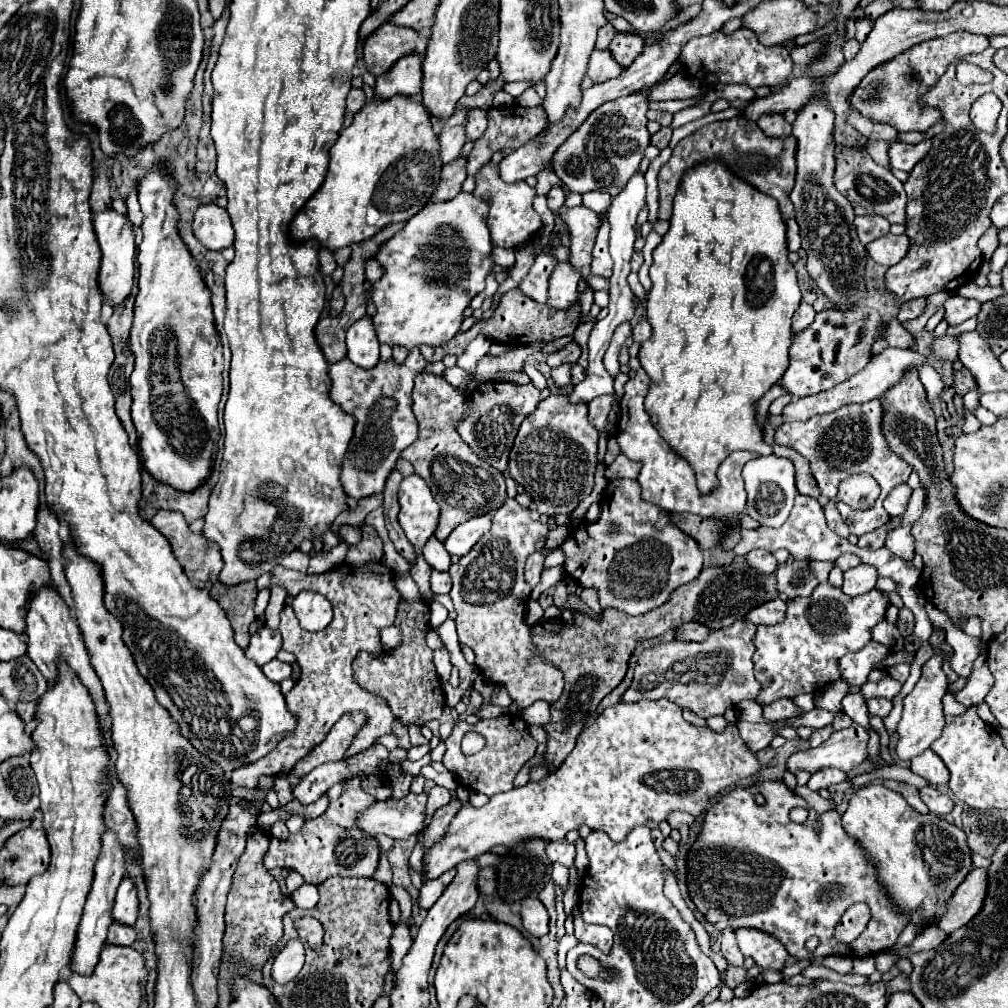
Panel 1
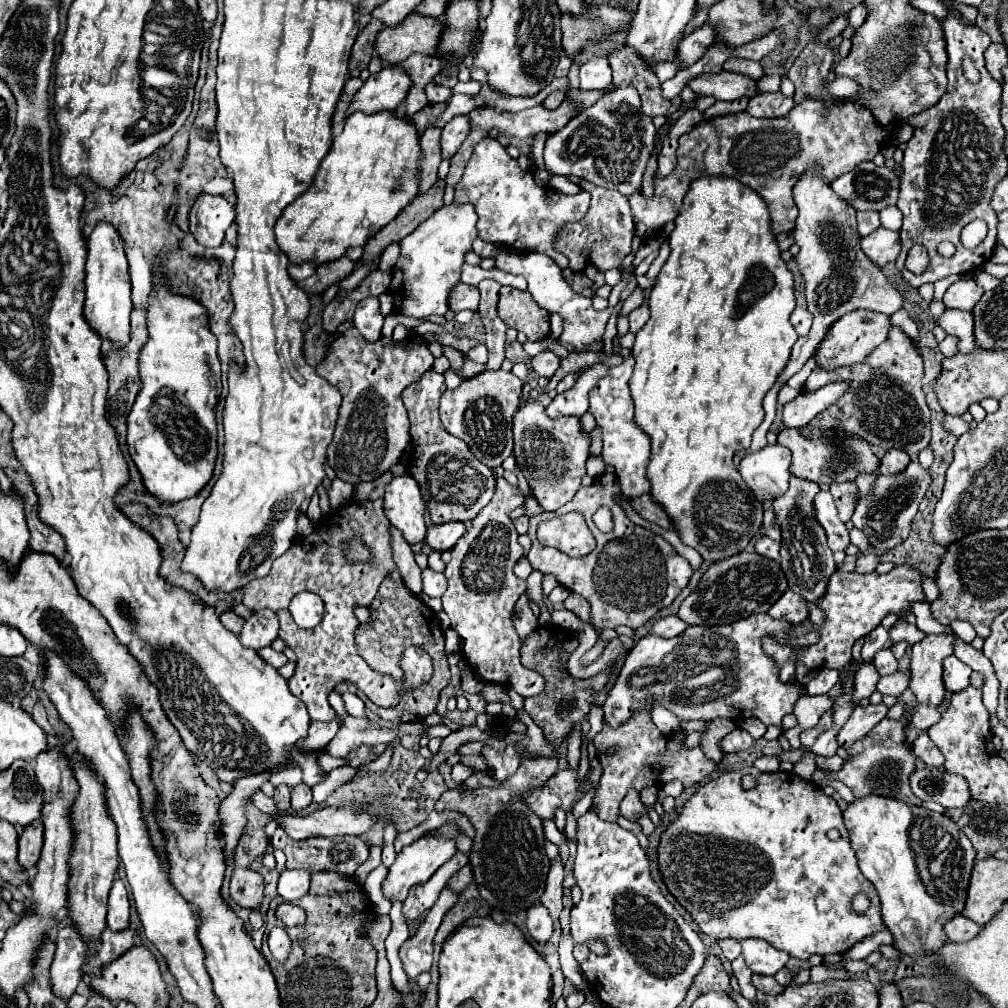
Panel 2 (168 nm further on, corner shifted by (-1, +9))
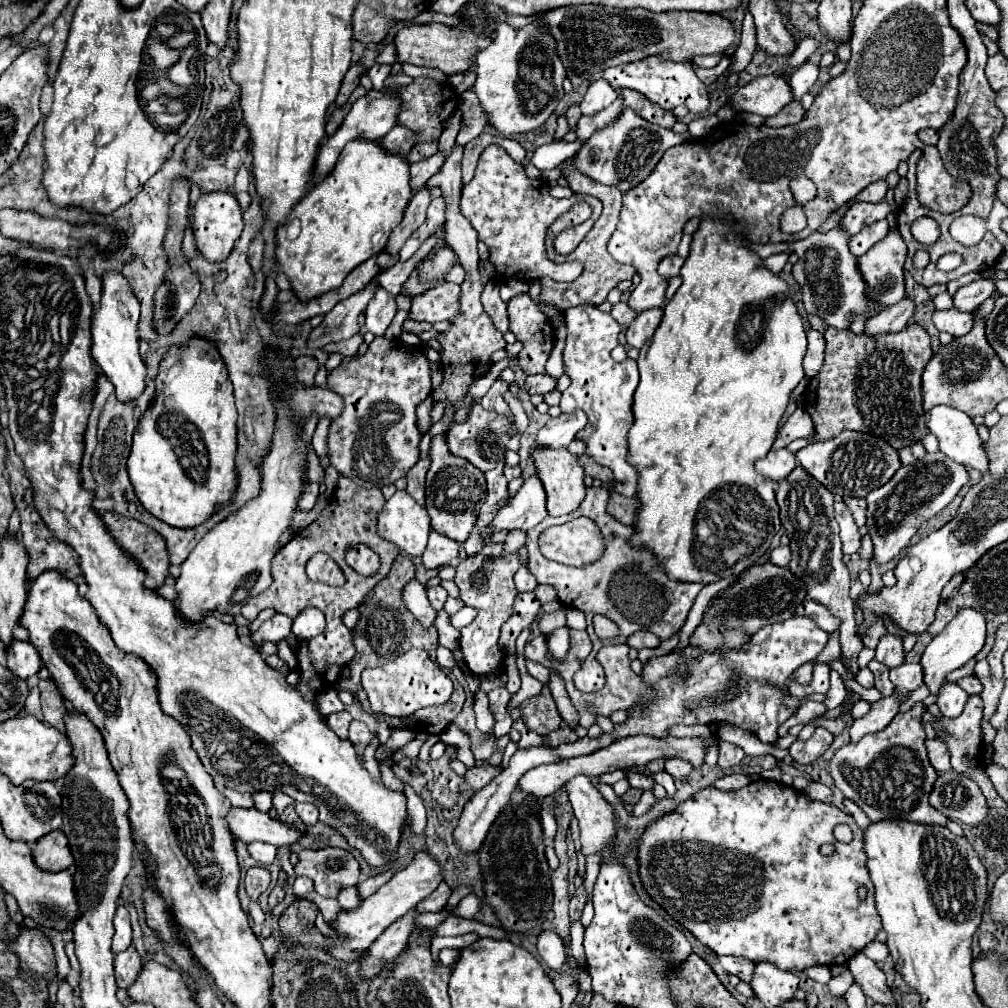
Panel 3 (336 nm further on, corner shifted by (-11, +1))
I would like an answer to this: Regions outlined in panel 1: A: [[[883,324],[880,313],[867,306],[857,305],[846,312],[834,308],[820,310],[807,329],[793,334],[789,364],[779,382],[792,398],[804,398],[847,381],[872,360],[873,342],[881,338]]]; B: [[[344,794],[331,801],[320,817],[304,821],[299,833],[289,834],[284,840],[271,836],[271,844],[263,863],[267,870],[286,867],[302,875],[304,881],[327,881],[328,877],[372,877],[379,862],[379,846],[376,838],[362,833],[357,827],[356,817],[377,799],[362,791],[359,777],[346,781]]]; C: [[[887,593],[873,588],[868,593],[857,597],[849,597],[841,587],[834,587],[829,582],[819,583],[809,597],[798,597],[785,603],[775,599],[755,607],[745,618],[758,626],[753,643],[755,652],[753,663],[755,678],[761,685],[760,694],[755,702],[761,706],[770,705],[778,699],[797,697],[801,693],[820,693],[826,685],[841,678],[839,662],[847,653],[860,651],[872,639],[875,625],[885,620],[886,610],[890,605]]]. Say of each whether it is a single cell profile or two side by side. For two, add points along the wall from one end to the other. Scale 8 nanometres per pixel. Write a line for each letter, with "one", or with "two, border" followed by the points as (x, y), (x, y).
A: one
B: one
C: two, border (787, 603), (786, 614), (782, 620), (776, 624), (760, 624), (758, 626)

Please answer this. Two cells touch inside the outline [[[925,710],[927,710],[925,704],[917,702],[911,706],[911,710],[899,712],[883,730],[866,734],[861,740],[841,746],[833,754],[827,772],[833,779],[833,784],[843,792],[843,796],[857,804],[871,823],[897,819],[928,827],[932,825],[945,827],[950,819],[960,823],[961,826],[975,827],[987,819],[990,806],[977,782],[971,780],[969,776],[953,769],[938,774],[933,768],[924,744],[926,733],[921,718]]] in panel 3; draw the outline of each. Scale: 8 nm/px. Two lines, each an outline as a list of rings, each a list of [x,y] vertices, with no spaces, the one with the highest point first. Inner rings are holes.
[[[917,702],[907,712],[899,712],[886,728],[866,734],[861,740],[841,746],[833,754],[827,772],[843,796],[859,806],[871,823],[905,820],[922,825],[947,826],[947,816],[929,803],[938,773],[927,755],[922,716],[927,707]]]
[[[953,769],[938,775],[929,803],[947,819],[967,827],[981,824],[987,819],[990,810],[977,782]]]

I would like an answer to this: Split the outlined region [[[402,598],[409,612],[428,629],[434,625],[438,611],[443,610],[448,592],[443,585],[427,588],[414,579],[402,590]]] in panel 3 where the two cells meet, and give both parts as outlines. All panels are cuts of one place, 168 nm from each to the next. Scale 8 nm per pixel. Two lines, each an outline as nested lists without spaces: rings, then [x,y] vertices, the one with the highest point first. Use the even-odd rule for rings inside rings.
[[[417,579],[410,580],[402,590],[402,598],[409,612],[419,620],[423,628],[428,629],[434,625],[438,611],[428,603],[426,586]]]
[[[443,585],[434,586],[431,588],[426,587],[426,591],[428,603],[431,604],[431,607],[437,611],[443,610],[445,601],[448,599],[448,592],[446,592],[445,588],[443,588]]]

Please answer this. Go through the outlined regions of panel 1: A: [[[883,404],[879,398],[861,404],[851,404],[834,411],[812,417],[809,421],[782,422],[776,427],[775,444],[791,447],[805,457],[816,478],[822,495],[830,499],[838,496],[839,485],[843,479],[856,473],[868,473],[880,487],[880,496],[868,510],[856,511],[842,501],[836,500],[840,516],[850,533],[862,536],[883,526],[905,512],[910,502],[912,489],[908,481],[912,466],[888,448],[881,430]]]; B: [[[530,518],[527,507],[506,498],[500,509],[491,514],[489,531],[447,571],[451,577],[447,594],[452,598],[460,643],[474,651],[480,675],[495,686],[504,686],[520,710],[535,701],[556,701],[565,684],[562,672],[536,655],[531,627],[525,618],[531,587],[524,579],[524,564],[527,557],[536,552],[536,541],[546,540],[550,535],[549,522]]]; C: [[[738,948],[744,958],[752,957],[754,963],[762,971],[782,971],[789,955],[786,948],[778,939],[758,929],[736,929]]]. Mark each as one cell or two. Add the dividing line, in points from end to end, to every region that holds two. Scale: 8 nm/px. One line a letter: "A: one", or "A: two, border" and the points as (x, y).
A: two, border (905, 483), (898, 483), (882, 501), (883, 509), (892, 518)
B: one
C: one

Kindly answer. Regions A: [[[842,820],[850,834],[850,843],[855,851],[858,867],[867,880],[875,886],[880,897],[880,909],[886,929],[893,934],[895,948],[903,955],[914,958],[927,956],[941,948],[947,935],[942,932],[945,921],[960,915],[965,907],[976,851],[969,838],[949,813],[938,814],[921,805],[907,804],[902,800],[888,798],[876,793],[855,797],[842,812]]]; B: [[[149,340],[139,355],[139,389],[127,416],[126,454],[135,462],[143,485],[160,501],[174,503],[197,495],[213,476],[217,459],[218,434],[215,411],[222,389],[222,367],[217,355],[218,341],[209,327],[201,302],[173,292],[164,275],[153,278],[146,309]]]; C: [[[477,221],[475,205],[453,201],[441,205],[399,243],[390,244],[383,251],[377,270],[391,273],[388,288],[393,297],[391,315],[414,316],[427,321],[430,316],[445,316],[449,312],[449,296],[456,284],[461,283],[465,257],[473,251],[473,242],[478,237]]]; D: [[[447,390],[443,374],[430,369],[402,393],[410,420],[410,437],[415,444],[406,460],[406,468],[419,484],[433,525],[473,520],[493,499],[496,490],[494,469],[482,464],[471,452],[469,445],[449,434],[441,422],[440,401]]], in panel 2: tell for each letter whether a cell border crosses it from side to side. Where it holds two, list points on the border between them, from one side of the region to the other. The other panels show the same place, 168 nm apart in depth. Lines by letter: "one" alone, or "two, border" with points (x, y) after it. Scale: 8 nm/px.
A: one
B: one
C: two, border (398, 243), (399, 253), (391, 271)
D: one

